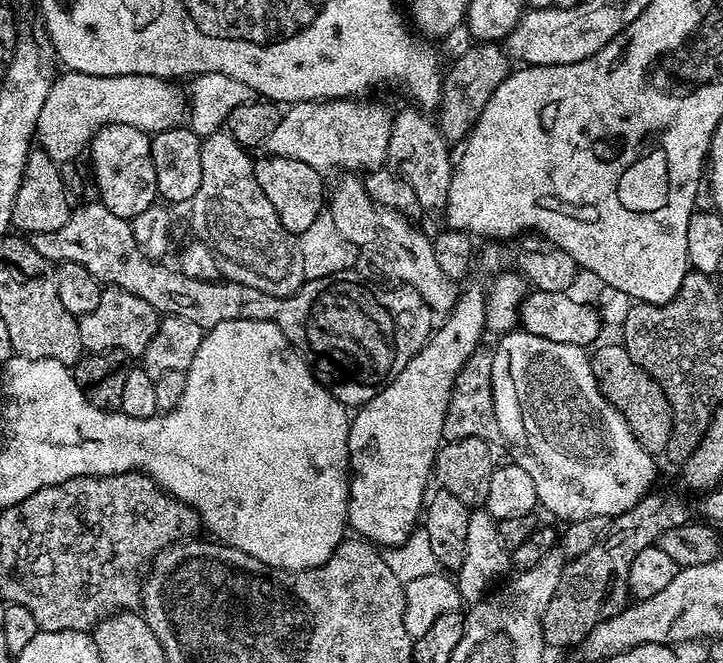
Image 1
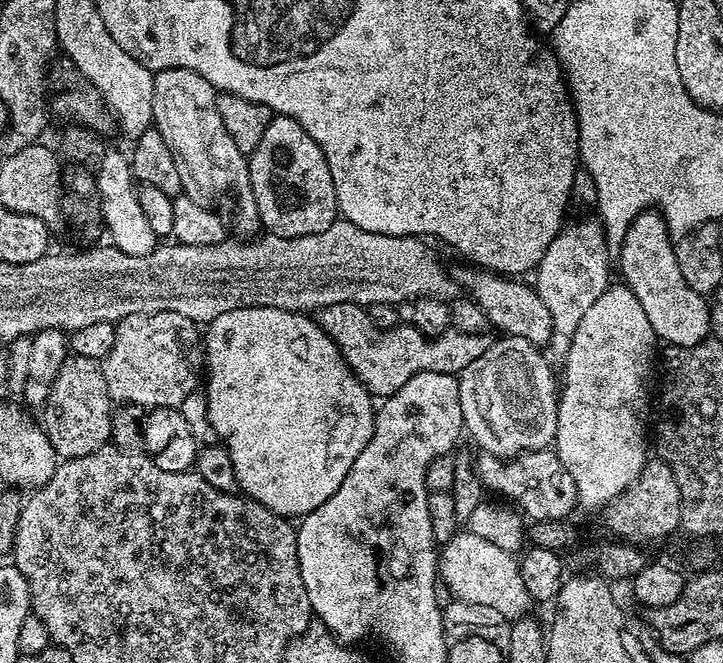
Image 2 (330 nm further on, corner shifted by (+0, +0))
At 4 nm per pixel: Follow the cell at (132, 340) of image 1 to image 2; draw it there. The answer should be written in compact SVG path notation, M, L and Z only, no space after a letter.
M143 312L142 314L130 314L126 318L122 318L116 324L116 333L114 334L114 347L110 349L110 354L106 354L106 358L102 362L104 369L104 377L106 378L106 390L110 394L110 398L116 404L137 404L145 410L154 408L179 408L181 402L190 395L191 392L197 391L202 384L202 373L206 368L206 353L202 343L202 332L195 320L186 318L182 314L174 314L173 312Z

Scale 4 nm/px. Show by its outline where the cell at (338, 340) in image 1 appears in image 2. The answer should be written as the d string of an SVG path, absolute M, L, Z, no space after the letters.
M338 302L334 306L319 309L314 319L338 346L342 358L360 379L362 386L366 386L376 398L392 396L419 372L441 372L456 376L466 370L470 362L482 358L482 354L486 354L493 342L493 337L484 332L466 334L451 326L434 337L425 336L407 322L400 322L394 328L382 329L371 320L361 305L350 302Z

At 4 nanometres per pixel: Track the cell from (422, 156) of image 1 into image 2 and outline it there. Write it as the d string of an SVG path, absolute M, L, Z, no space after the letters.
M468 266L464 272L464 288L468 291L465 293L482 306L489 325L493 329L496 327L497 333L526 338L526 342L537 346L547 345L552 338L550 310L546 310L546 302L538 298L535 287L524 282L520 278L501 276L475 266Z

